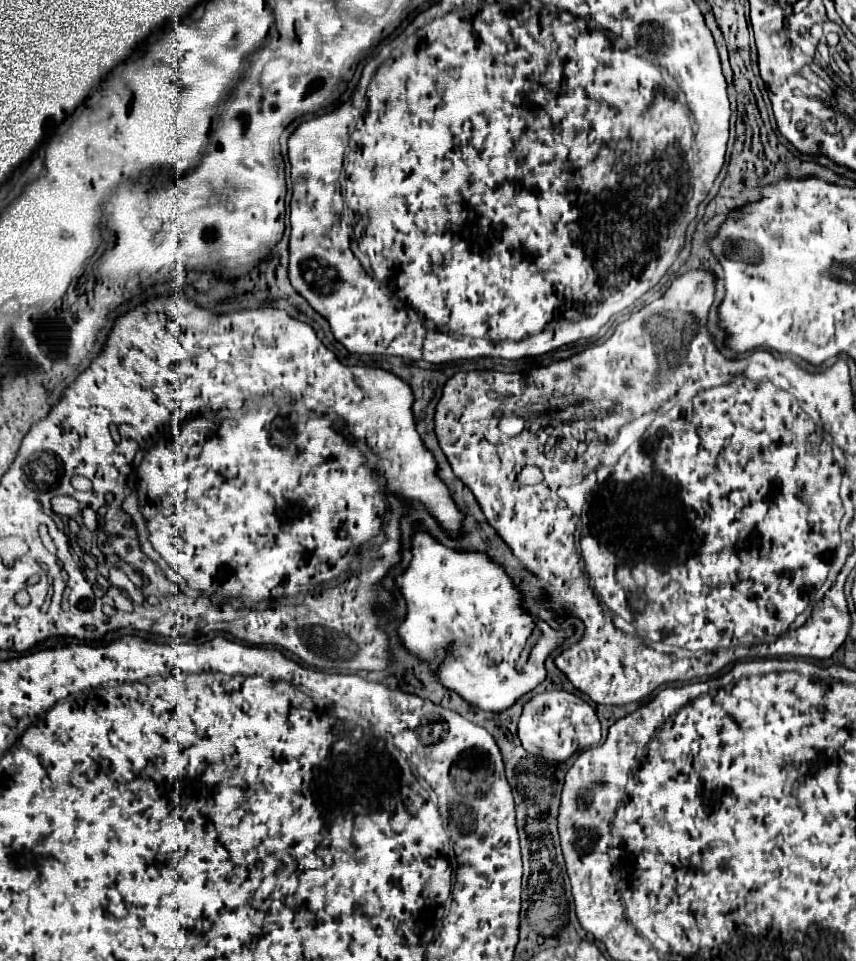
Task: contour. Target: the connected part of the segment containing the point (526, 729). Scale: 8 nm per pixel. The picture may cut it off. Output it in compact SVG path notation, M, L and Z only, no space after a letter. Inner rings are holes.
M561 689L539 693L527 701L523 705L517 731L527 753L551 761L565 761L581 749L599 745L602 737L600 721L590 703Z

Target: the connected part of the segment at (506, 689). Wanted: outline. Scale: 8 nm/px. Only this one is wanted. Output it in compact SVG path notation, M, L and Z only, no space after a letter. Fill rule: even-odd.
M423 531L415 535L413 561L409 569L397 577L397 583L407 601L407 619L397 623L405 649L421 659L443 659L445 655L439 669L441 683L483 711L503 711L513 705L517 697L535 689L547 675L547 655L573 633L573 629L555 631L539 617L527 615L519 605L519 593L513 581L485 555L447 549Z

